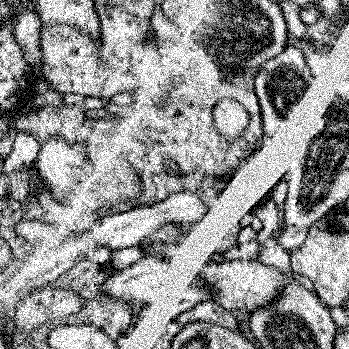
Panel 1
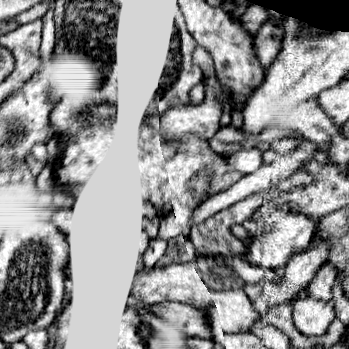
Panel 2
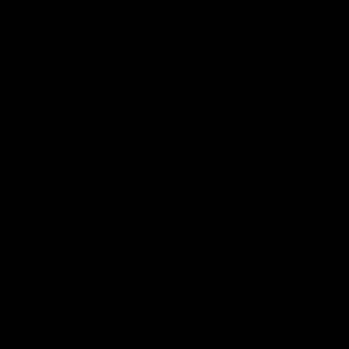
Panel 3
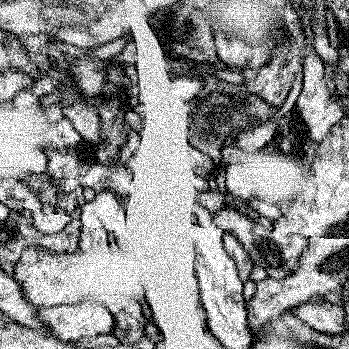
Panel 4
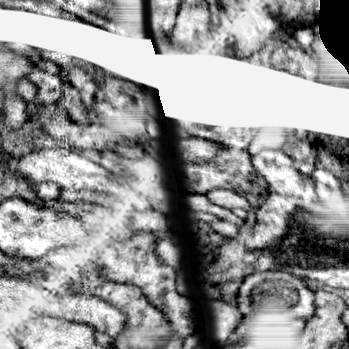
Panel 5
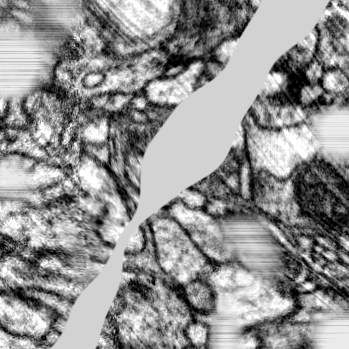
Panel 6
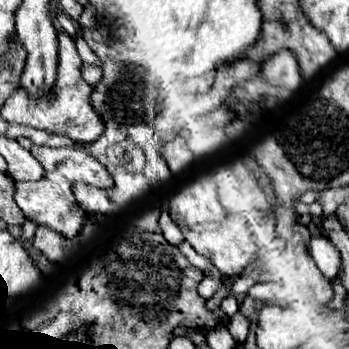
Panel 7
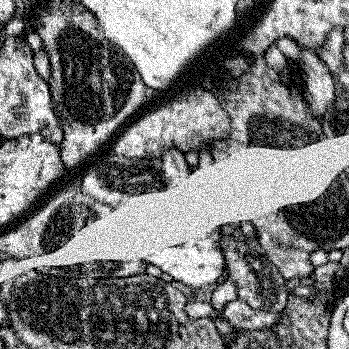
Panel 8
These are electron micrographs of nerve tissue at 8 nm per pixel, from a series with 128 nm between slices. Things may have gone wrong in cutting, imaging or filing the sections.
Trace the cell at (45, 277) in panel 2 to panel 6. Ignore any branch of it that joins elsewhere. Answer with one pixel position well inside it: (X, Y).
(205, 230)

